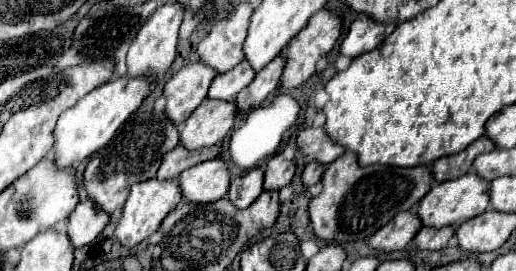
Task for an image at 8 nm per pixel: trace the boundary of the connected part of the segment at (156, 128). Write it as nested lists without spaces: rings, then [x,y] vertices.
[[[152,92],[140,104],[140,108],[118,128],[116,136],[88,162],[82,174],[82,186],[88,198],[96,202],[96,196],[104,196],[104,204],[100,204],[100,208],[104,208],[108,216],[120,212],[130,192],[130,186],[154,178],[162,156],[172,148],[176,148],[176,144],[178,144],[178,130],[166,118],[164,112],[154,112],[154,92]]]

